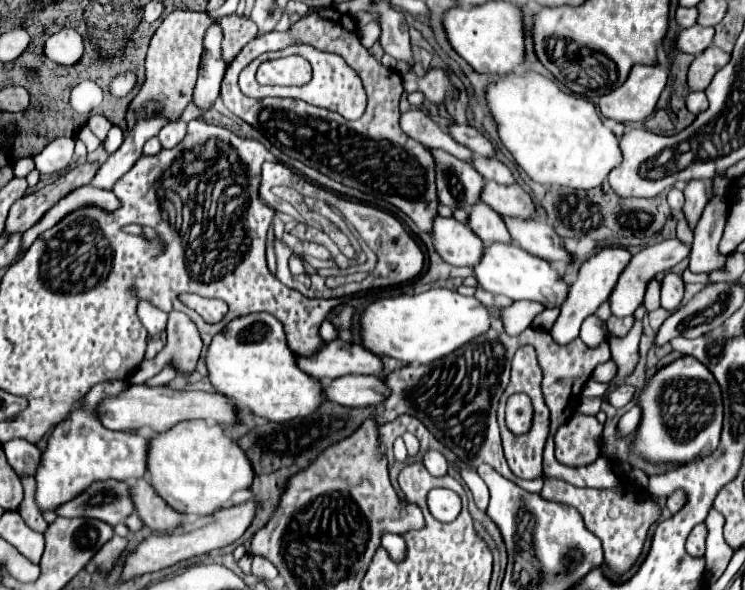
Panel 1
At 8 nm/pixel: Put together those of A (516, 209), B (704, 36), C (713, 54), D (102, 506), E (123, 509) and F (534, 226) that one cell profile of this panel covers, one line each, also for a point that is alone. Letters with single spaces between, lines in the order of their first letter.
A
B
C
D E
F

